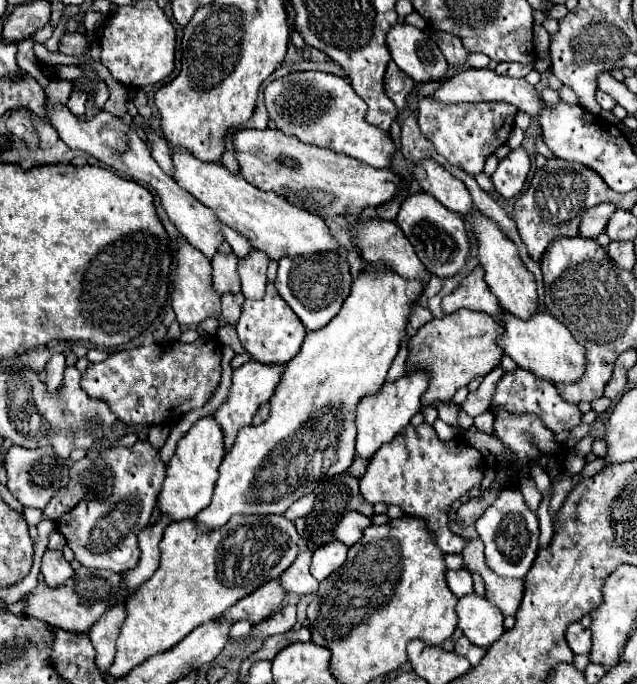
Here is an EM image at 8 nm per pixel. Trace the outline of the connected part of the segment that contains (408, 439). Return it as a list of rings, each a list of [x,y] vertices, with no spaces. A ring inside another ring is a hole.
[[[422,422],[420,426],[408,424],[404,432],[400,432],[390,444],[384,444],[384,448],[376,452],[364,478],[360,478],[360,492],[370,504],[394,504],[400,506],[404,514],[422,518],[428,530],[432,530],[430,534],[434,536],[436,546],[444,554],[460,554],[466,548],[466,540],[448,528],[448,512],[452,502],[460,500],[472,488],[480,488],[482,480],[484,464],[482,454],[476,448],[472,448],[462,438],[442,442],[434,428]]]

